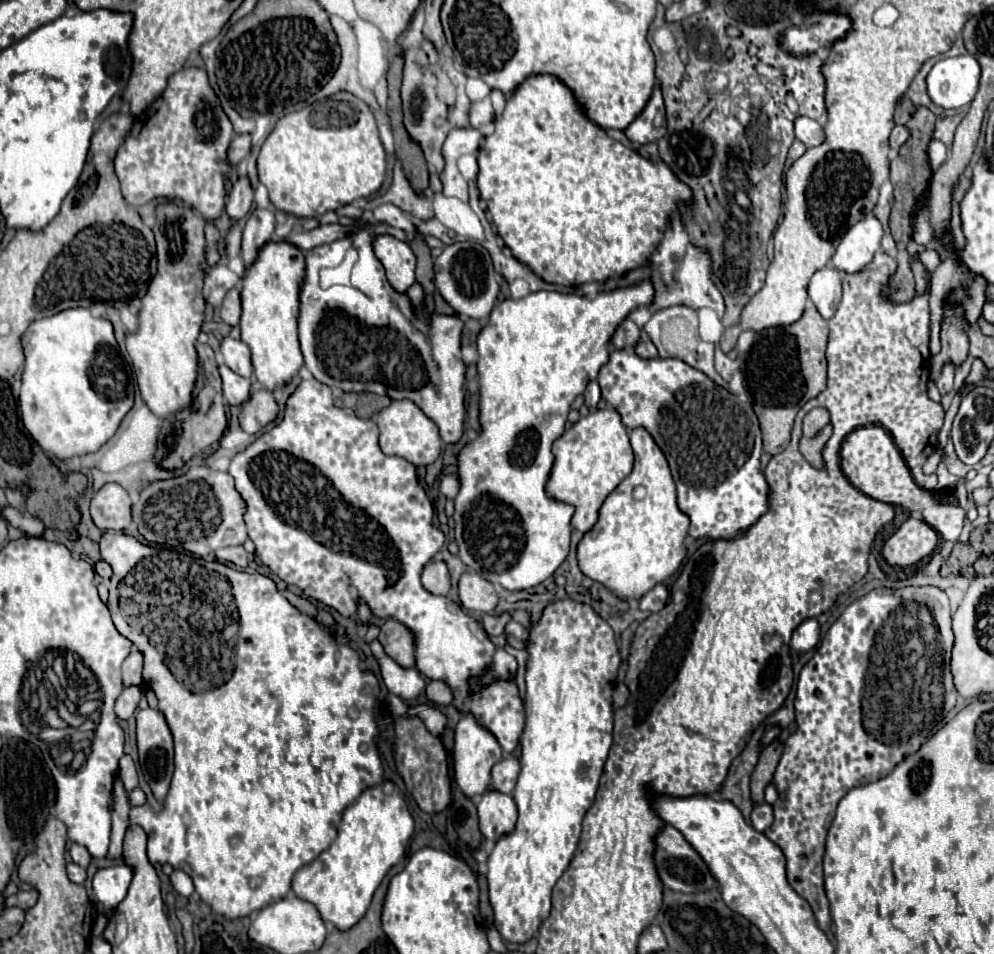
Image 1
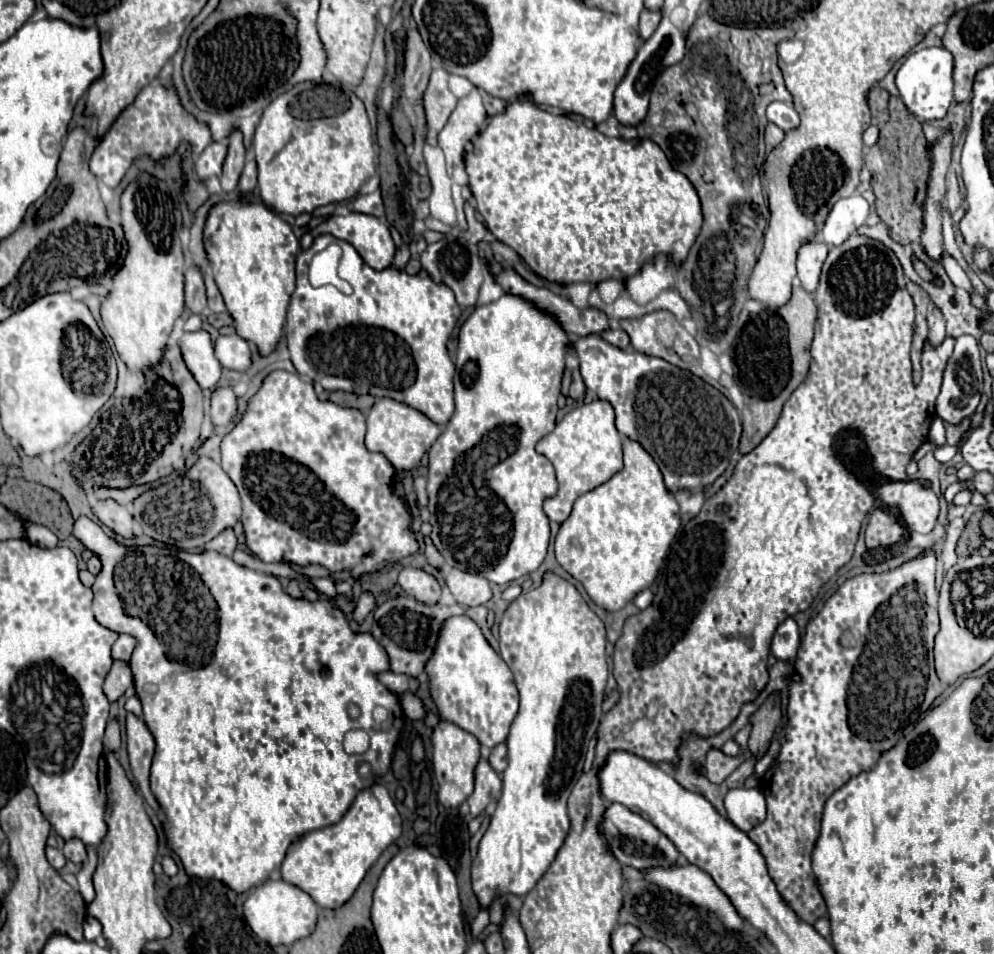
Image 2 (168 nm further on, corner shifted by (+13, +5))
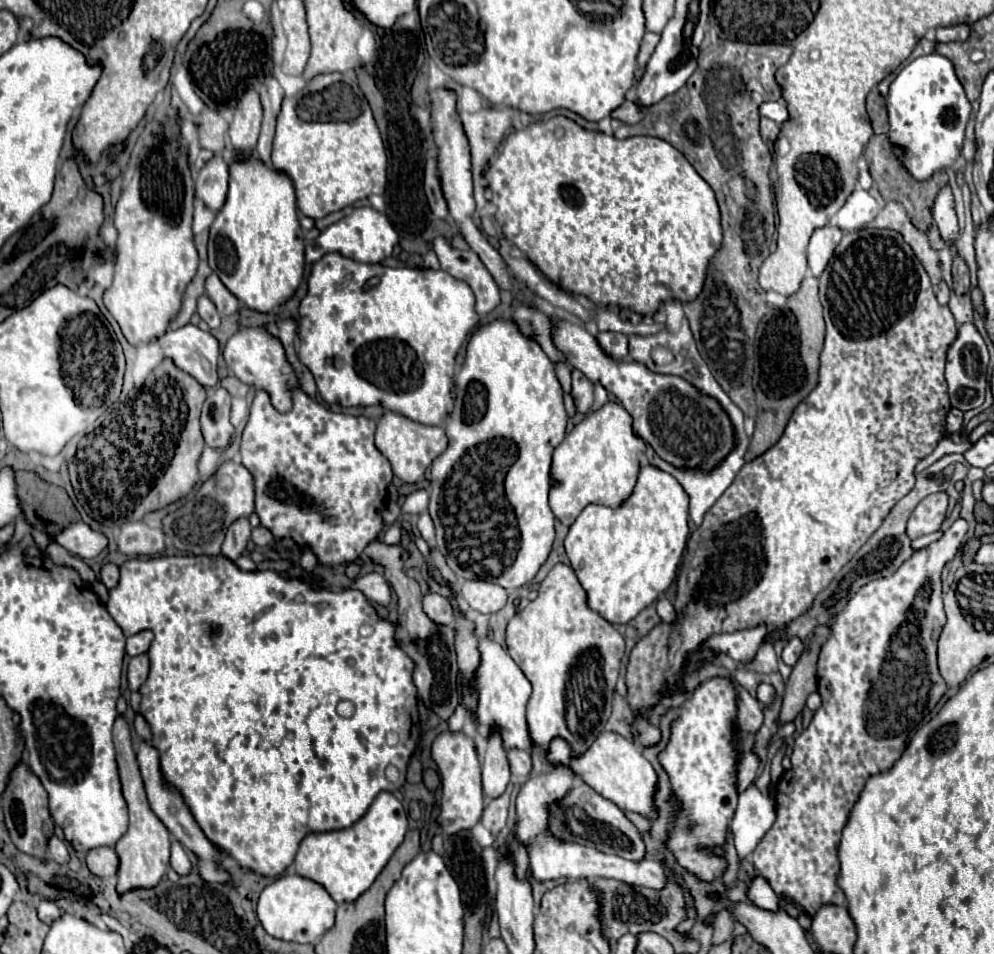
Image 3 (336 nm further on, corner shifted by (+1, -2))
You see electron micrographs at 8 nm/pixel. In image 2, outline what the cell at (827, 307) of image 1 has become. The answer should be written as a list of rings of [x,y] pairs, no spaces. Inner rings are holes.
[[[810,242],[810,244],[804,244],[800,250],[798,250],[798,278],[800,278],[800,284],[802,288],[808,292],[808,294],[814,294],[816,292],[816,284],[820,282],[820,268],[824,264],[828,256],[828,246],[824,242]]]

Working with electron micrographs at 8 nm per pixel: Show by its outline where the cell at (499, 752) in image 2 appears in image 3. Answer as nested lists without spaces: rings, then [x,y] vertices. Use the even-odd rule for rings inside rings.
[[[510,749],[508,751],[508,761],[514,777],[528,777],[532,771],[532,753],[522,751],[522,749]]]

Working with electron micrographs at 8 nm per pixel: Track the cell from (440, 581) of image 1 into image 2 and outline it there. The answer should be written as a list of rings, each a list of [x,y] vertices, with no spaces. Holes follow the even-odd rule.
[[[412,566],[404,568],[400,572],[398,584],[404,588],[404,592],[408,596],[412,596],[412,598],[416,598],[416,600],[420,600],[424,604],[434,604],[440,598],[438,580],[432,574],[420,570],[420,568],[412,568]]]

